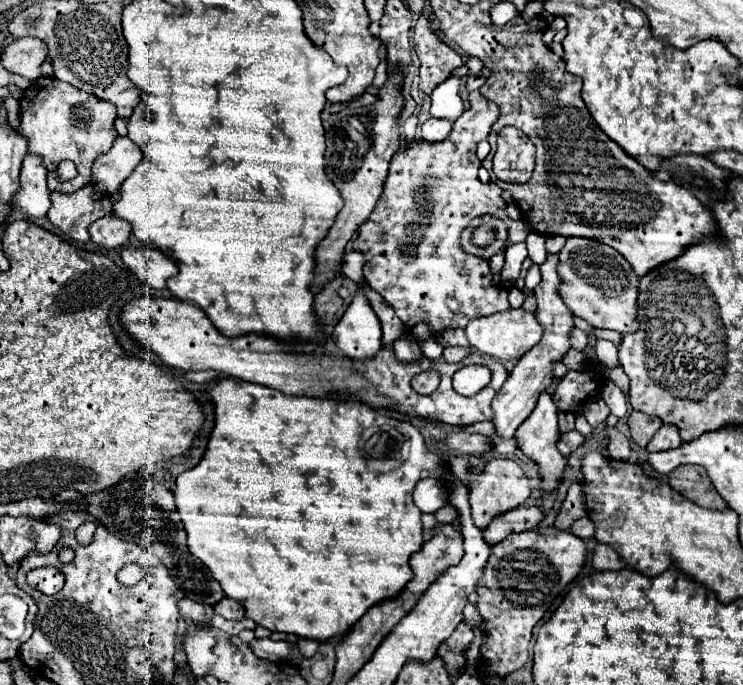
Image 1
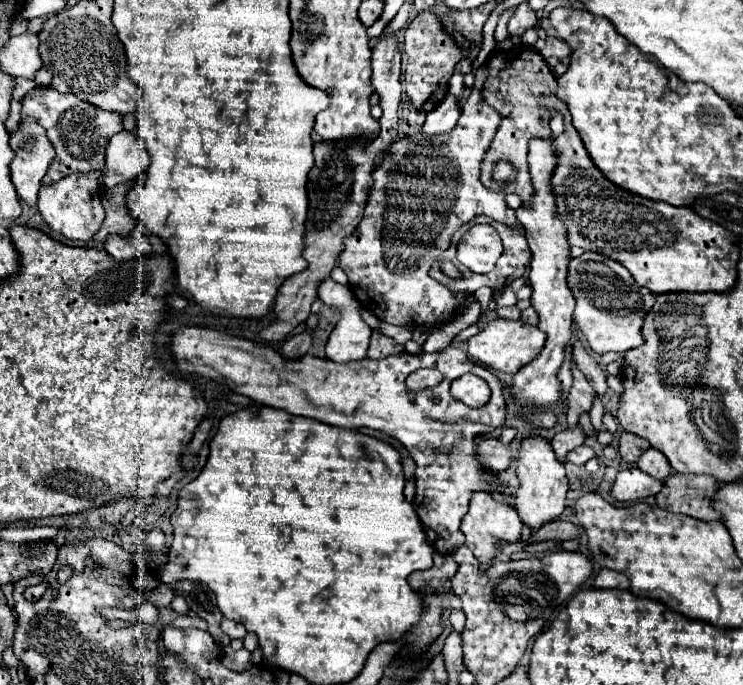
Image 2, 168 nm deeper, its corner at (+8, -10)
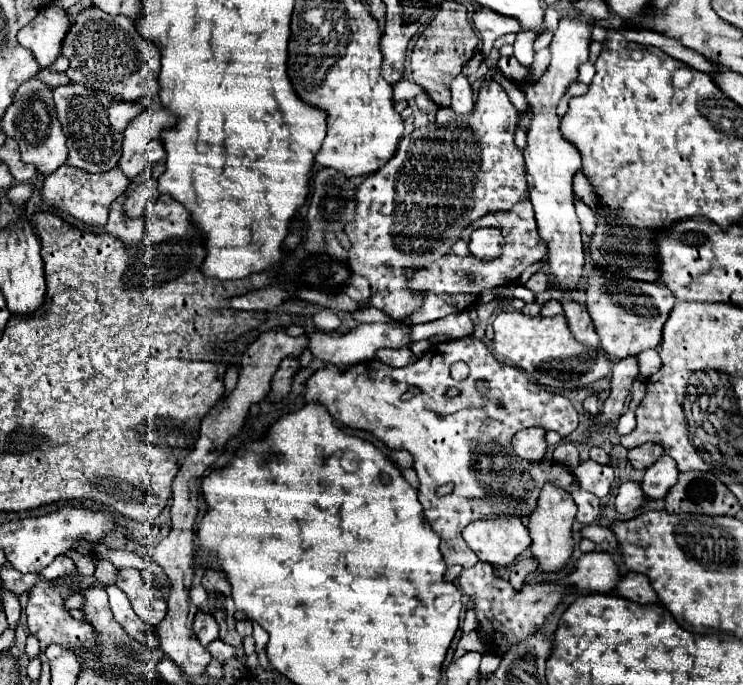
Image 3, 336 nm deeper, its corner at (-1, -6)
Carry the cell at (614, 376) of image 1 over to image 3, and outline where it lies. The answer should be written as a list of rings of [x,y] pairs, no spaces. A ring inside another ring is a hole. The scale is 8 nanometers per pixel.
[[[568,295],[560,297],[560,303],[562,303],[564,315],[568,319],[570,331],[576,335],[576,339],[580,343],[586,343],[586,345],[598,345],[600,339],[598,339],[598,333],[594,331],[594,325],[592,325],[592,319],[590,319],[588,311]]]

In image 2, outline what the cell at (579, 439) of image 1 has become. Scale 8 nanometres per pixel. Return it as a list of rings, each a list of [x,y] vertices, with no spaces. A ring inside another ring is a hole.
[[[579,445],[579,447],[575,447],[573,451],[569,451],[569,453],[565,455],[565,459],[563,459],[563,461],[575,463],[575,465],[583,465],[583,463],[587,463],[591,457],[595,457],[593,449],[591,449],[591,447],[587,447],[587,445]]]

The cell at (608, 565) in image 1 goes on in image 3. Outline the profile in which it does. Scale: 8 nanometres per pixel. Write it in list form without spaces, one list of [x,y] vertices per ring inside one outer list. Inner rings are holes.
[[[626,573],[626,575],[618,581],[618,587],[616,587],[614,593],[616,593],[618,597],[630,599],[630,601],[640,603],[640,605],[658,603],[656,591],[650,587],[650,581],[648,581],[646,575],[642,575],[642,573]]]

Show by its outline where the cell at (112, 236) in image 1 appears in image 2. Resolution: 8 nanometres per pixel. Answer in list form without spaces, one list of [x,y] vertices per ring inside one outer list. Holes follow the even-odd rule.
[[[117,185],[103,193],[103,207],[105,207],[105,221],[101,229],[95,233],[93,241],[105,243],[109,235],[127,237],[137,227],[137,221],[129,217],[129,209],[125,205],[123,185]]]

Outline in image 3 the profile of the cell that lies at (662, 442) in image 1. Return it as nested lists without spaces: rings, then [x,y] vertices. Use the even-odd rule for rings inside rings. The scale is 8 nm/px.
[[[662,455],[662,459],[658,459],[658,463],[654,463],[644,473],[642,491],[648,499],[662,499],[676,483],[676,479],[678,479],[678,469],[674,459],[670,459],[668,455]]]

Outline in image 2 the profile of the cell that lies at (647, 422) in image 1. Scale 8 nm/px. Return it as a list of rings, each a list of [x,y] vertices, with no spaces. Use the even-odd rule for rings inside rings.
[[[621,431],[621,435],[619,435],[619,453],[621,453],[621,459],[625,463],[631,463],[633,465],[639,459],[639,455],[645,449],[649,449],[649,447],[651,445],[649,445],[647,439],[637,437],[637,435],[629,433],[629,431]]]

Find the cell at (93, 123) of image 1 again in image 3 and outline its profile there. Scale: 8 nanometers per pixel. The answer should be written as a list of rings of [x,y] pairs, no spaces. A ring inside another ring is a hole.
[[[78,83],[56,87],[54,101],[64,135],[68,137],[68,165],[88,173],[106,173],[114,169],[122,155],[124,129],[140,111],[144,111],[144,105],[138,101],[116,101],[108,93],[98,93]]]

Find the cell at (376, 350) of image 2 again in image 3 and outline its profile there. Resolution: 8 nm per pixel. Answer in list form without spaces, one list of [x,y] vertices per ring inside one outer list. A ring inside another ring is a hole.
[[[402,347],[402,349],[378,349],[376,351],[376,359],[382,361],[384,365],[390,365],[390,367],[406,367],[408,363],[414,361],[414,353],[410,351],[410,347]]]

